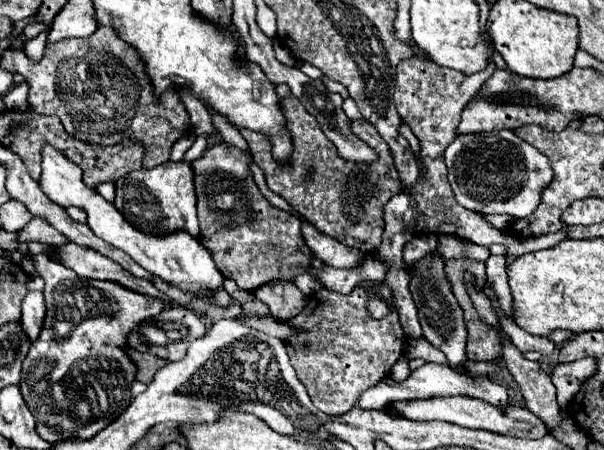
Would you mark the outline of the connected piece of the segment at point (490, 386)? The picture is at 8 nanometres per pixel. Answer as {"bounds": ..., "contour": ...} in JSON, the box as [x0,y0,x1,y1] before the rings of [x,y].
{"bounds":[357,363,509,409],"contour":[[[425,363],[417,369],[411,371],[411,375],[407,377],[407,381],[397,383],[391,377],[383,379],[379,385],[373,385],[373,389],[367,389],[365,393],[361,393],[357,407],[361,409],[387,409],[389,403],[393,401],[411,401],[411,399],[429,399],[429,397],[453,397],[453,395],[465,395],[465,397],[475,397],[481,401],[487,401],[491,405],[497,407],[507,407],[509,405],[509,397],[507,397],[507,389],[499,383],[495,383],[493,379],[489,379],[487,375],[467,375],[467,373],[459,373],[455,369],[449,369],[449,365],[437,365],[437,363]]]}

